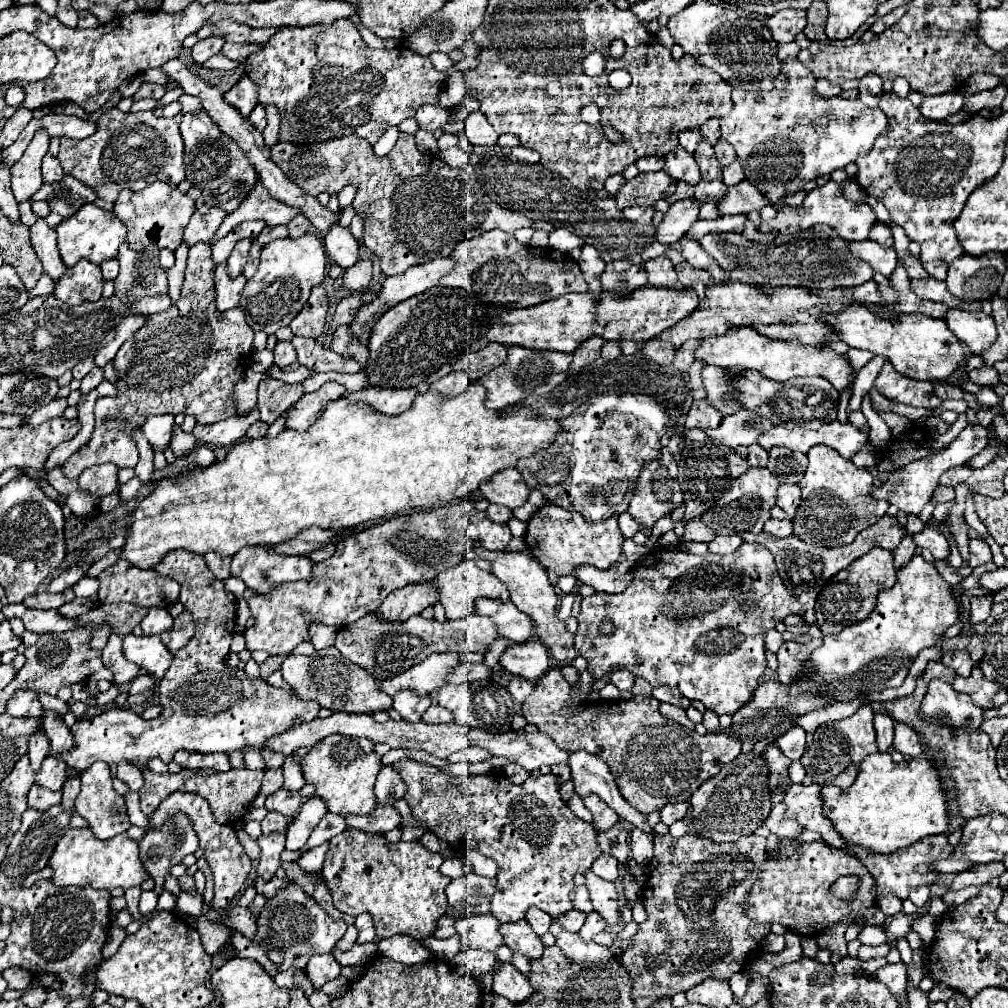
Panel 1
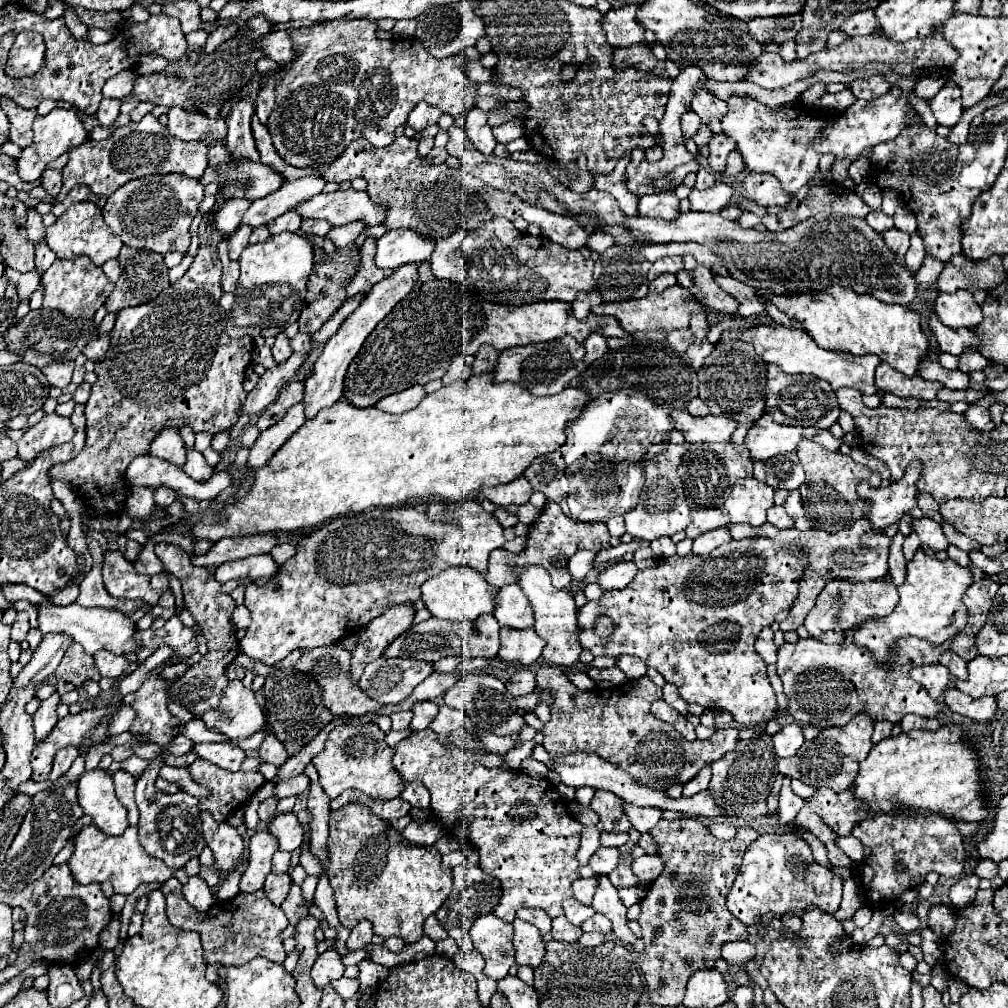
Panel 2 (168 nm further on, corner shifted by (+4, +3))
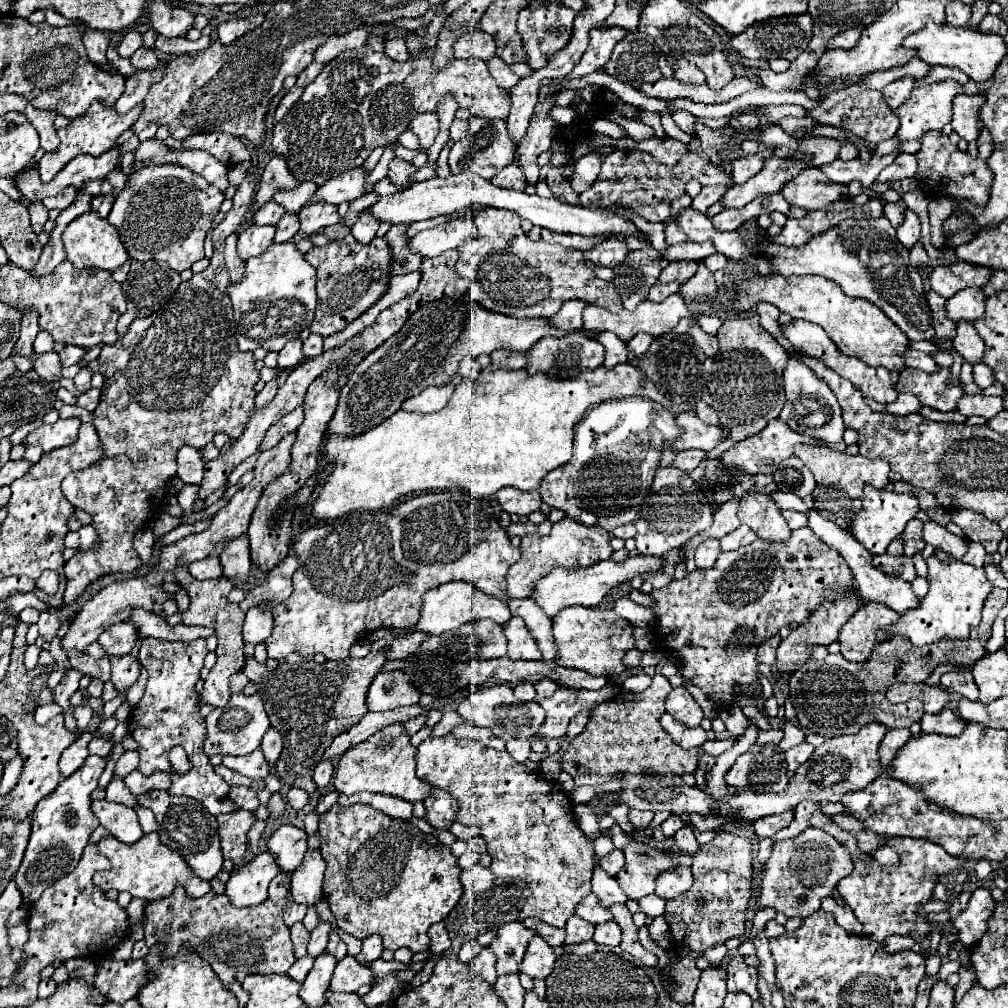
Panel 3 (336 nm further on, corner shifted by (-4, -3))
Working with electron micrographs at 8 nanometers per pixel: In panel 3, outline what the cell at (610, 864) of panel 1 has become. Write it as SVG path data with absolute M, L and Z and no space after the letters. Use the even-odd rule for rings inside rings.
M612 850L608 856L604 856L600 860L600 868L610 874L610 876L616 876L624 866L624 852L622 850Z

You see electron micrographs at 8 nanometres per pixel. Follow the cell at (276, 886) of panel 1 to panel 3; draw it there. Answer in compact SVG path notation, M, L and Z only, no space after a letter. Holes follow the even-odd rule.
M288 900L288 908L284 910L284 924L286 924L288 928L292 928L296 922L302 922L302 918L306 916L306 910L308 910L308 908L296 904L294 900Z

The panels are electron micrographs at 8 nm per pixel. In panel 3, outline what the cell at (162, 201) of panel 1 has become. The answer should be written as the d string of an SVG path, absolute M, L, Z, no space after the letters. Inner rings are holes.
M150 164L146 168L134 170L122 192L116 196L108 222L118 228L122 244L126 246L132 260L158 260L168 262L174 272L188 270L194 262L204 258L204 238L212 226L214 216L220 212L220 204L224 202L224 194L208 184L202 176L180 164Z

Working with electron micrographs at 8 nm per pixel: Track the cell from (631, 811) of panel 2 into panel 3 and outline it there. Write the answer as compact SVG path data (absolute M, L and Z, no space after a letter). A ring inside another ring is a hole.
M672 816L672 818L668 818L668 820L662 824L664 836L674 836L682 826L684 826L684 822L682 822L680 816Z

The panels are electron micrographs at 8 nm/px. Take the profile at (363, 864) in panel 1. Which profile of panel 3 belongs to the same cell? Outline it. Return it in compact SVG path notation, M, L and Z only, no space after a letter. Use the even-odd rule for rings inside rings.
M334 804L320 816L318 830L322 836L320 850L328 864L322 892L338 926L360 940L368 938L370 934L380 934L384 948L392 952L398 948L426 952L430 948L428 928L434 922L442 922L462 896L462 870L450 848L440 844L434 834L420 832L412 822L390 818L368 804Z

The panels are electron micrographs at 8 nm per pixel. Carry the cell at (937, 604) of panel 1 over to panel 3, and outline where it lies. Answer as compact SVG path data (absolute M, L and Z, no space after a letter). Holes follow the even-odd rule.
M930 556L928 560L928 582L930 592L922 598L920 608L908 610L900 620L888 628L890 636L908 636L914 646L934 644L942 638L958 638L966 640L968 632L980 624L980 610L984 600L992 592L992 584L986 580L984 568L976 568L972 564L964 564L962 560L938 560Z

